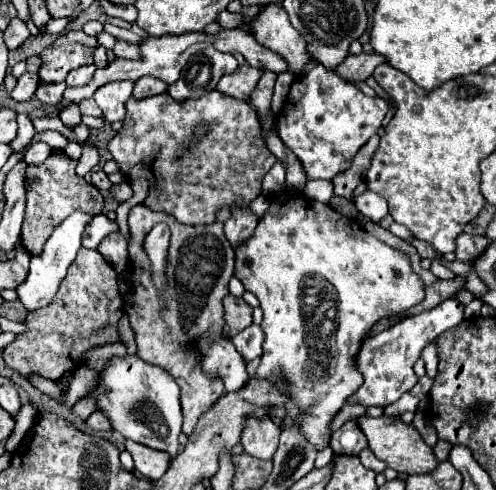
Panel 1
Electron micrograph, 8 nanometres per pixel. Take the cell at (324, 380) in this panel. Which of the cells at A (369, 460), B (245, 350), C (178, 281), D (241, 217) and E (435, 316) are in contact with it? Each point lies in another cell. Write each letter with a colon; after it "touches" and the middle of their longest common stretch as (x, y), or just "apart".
A: apart
B: touches (263, 341)
C: touches (234, 262)
D: touches (250, 236)
E: touches (357, 371)

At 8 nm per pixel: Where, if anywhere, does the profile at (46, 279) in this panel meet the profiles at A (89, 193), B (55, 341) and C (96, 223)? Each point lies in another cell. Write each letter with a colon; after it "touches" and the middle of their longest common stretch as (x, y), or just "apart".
A: touches (55, 228)
B: touches (59, 283)
C: touches (83, 230)

